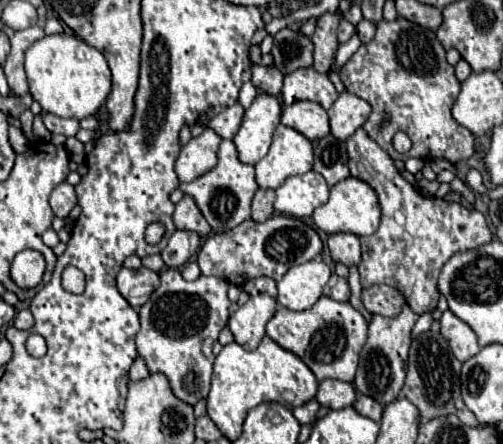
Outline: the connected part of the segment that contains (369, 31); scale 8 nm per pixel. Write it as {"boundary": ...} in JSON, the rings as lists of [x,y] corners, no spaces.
{"boundary":[[[362,20],[356,26],[356,32],[358,32],[358,38],[362,40],[362,44],[368,44],[374,38],[374,30],[376,30],[376,26],[372,22],[368,22],[368,20]]]}

